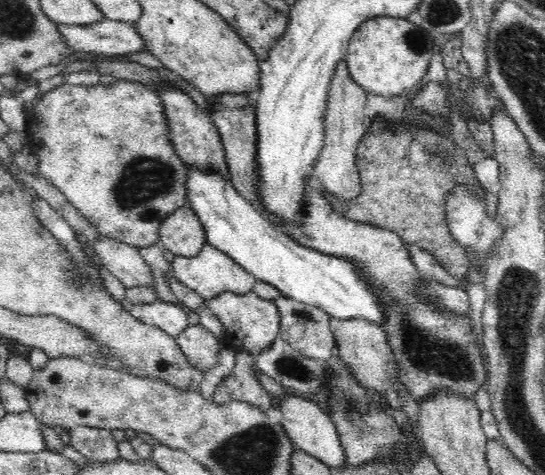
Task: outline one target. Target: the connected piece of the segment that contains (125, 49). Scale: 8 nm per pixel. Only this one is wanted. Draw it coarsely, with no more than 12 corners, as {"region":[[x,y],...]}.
{"region":[[134,23],[56,25],[71,53],[147,52]]}

